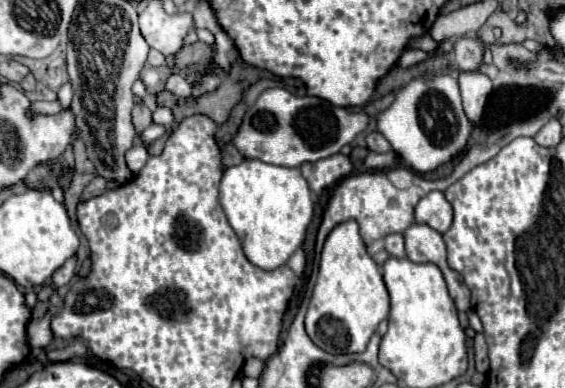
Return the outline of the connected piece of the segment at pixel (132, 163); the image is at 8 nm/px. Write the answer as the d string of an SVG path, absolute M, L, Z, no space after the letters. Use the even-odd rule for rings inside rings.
M135 145L131 147L127 153L125 153L125 161L127 161L127 167L129 171L135 175L137 171L141 171L141 167L147 163L149 155L147 155L147 149L141 147L141 145Z

